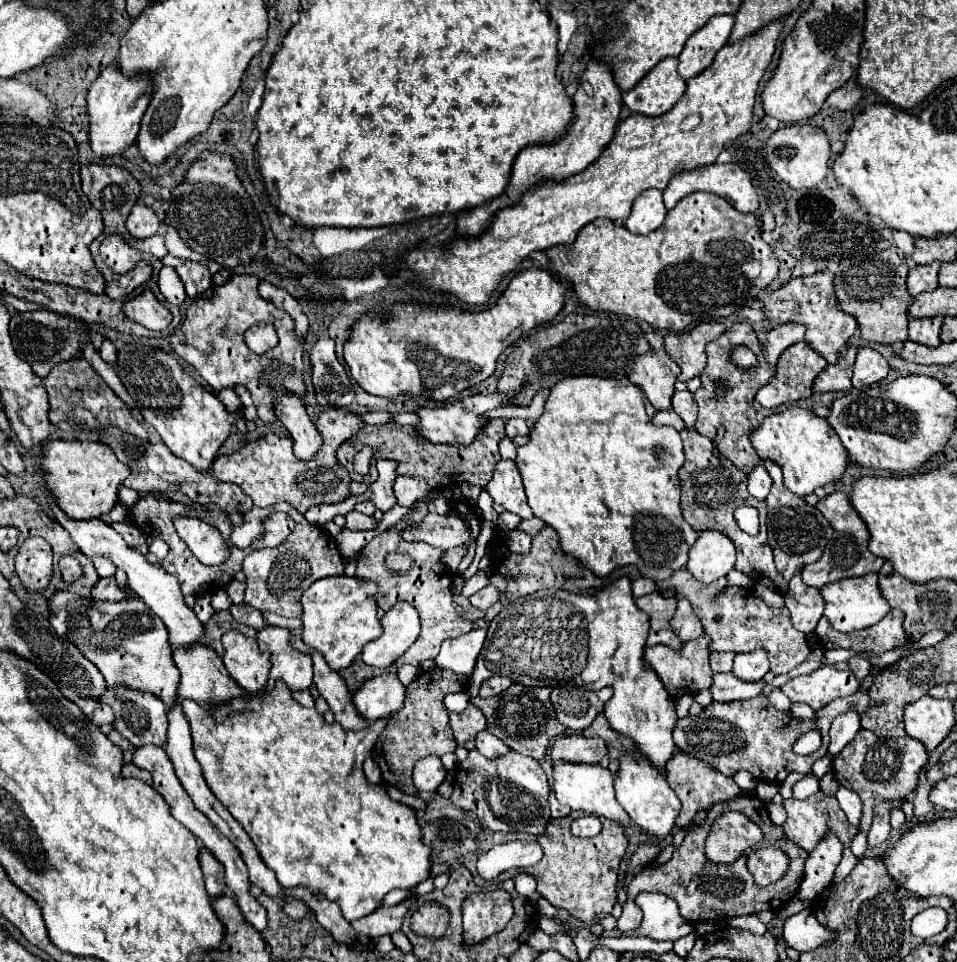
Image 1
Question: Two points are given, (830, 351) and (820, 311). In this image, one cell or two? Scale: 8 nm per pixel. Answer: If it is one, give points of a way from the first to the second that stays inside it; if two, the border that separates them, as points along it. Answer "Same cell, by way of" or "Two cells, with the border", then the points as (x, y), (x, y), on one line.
Same cell, by way of (834, 347), (827, 332)

